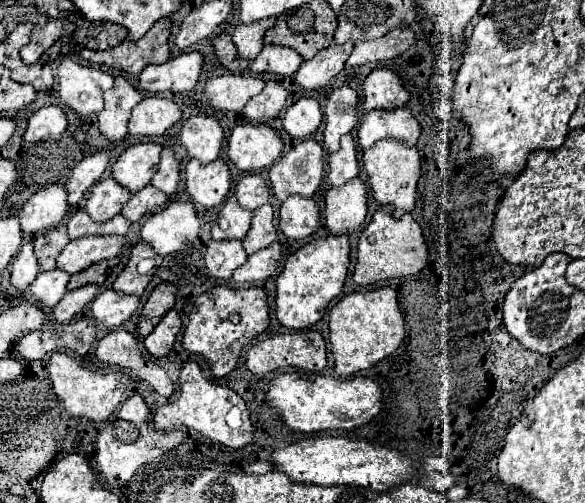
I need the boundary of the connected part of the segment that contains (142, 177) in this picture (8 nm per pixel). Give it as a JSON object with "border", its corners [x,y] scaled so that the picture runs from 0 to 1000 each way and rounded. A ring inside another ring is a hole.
{"border":[[[231,286],[224,294],[217,294],[203,318],[193,326],[193,358],[217,374],[224,386],[234,386],[234,378],[248,374],[262,346],[268,342],[272,330],[272,302],[275,290],[272,286]]]}

